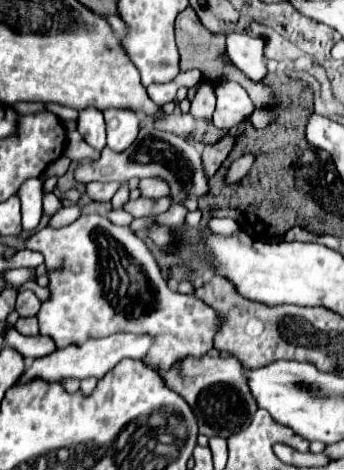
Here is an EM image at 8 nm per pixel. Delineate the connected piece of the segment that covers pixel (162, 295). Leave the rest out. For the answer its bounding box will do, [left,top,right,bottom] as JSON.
[25,216,217,368]

